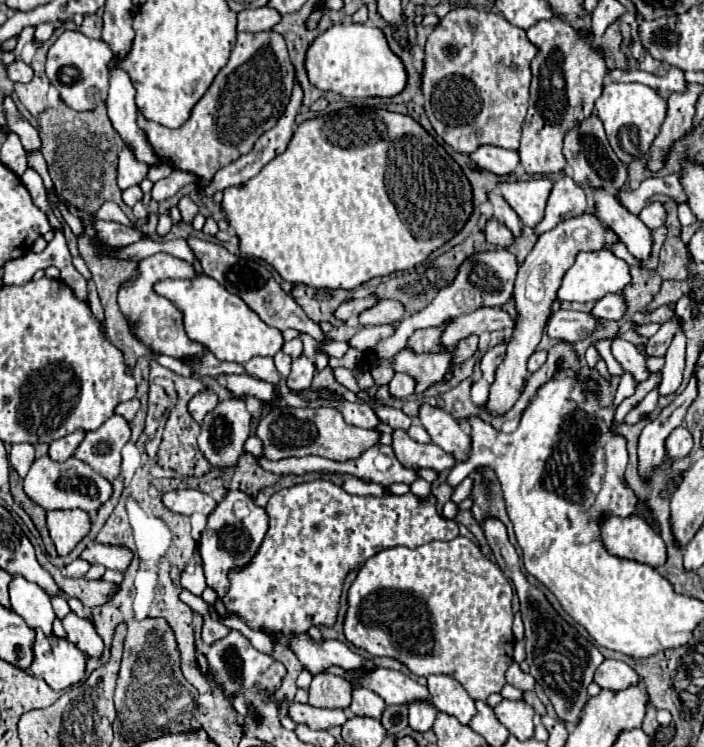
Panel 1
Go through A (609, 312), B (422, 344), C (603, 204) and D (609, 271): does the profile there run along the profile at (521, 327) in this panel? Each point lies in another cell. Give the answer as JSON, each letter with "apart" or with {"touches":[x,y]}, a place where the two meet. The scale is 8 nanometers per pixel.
{"A":"apart","B":"apart","C":{"touches":[604,225]},"D":{"touches":[572,264]}}

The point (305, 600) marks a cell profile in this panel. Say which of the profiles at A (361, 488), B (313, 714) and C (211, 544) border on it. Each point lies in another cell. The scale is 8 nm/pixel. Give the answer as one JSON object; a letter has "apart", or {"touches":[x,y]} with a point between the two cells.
{"A":{"touches":[363,495]},"B":"apart","C":{"touches":[244,565]}}

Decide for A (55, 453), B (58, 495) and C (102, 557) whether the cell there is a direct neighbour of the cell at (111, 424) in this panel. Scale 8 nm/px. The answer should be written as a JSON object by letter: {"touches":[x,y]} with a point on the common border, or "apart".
{"A":{"touches":[79,444]},"B":{"touches":[92,468]},"C":"apart"}

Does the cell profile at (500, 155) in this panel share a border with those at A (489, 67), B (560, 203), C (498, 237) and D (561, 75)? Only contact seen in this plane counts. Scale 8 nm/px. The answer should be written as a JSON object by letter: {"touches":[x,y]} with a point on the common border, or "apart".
{"A":{"touches":[495,146]},"B":"apart","C":"apart","D":{"touches":[519,158]}}

